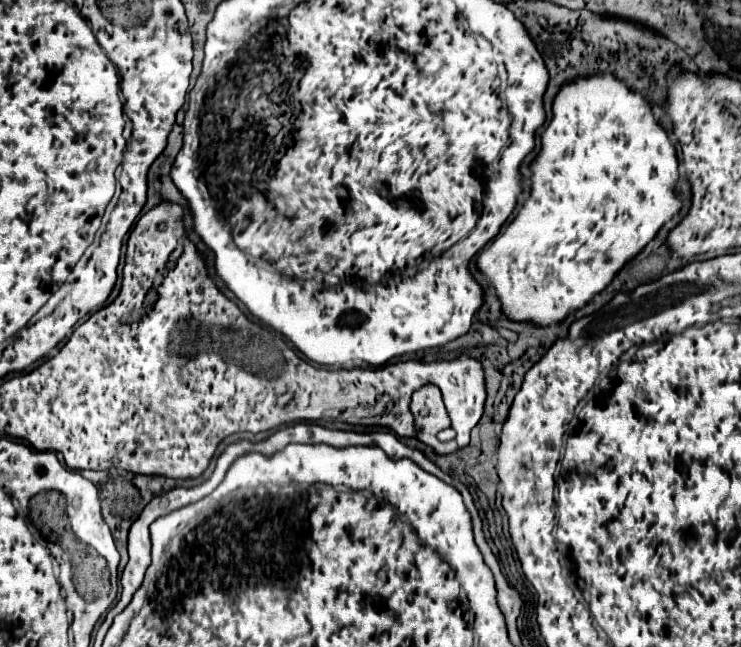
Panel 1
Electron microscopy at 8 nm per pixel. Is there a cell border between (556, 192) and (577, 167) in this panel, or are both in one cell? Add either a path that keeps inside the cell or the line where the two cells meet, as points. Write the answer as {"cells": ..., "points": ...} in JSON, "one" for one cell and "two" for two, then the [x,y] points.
{"cells":"one","points":[[564,179]]}

